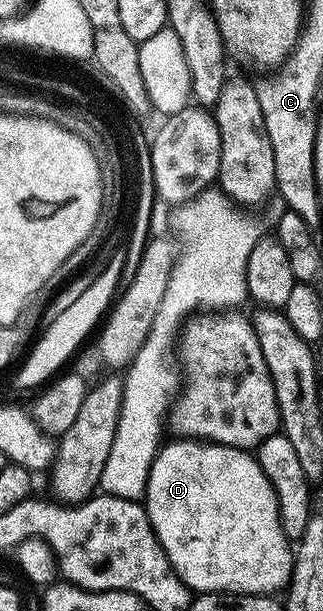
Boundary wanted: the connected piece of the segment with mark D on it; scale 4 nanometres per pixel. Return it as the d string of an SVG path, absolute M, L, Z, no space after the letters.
M205 439L174 440L178 441L168 442L169 440L167 440L159 448L157 455L154 456L154 462L146 480L144 504L150 525L158 537L158 541L164 547L164 551L172 563L172 567L176 571L176 575L189 589L198 593L237 593L239 595L256 593L259 595L274 595L277 594L277 589L285 590L288 585L289 575L293 570L292 545L285 531L282 530L276 491L272 487L268 475L264 475L257 456L245 449L234 449L231 445L216 445Z

